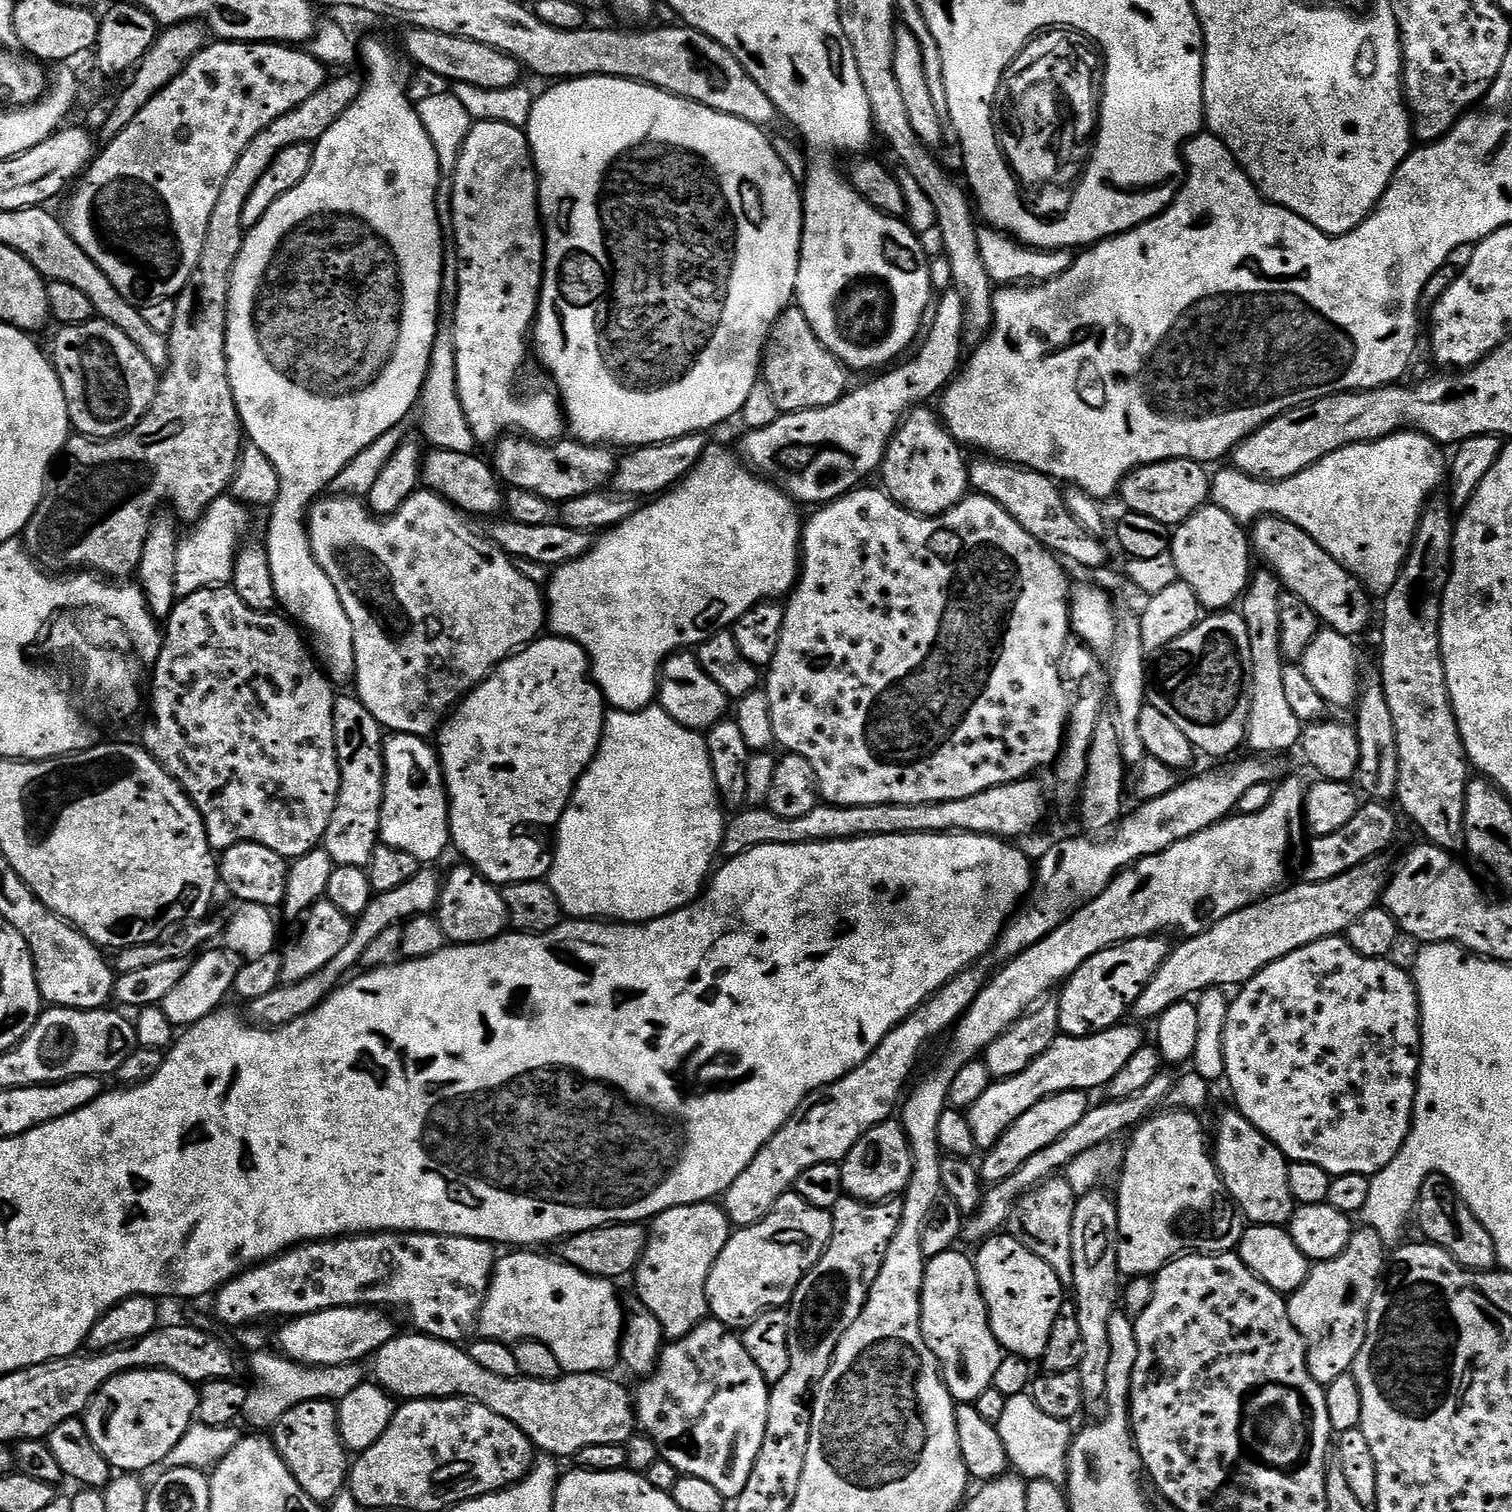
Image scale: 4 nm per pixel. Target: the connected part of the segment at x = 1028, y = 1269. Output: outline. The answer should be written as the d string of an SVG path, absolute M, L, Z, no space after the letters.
M997 1234L988 1237L979 1245L975 1253L974 1263L980 1289L988 1307L988 1321L992 1327L994 1338L1000 1343L1005 1353L1020 1356L1023 1360L1036 1362L1046 1350L1046 1342L1050 1342L1050 1330L1054 1330L1054 1318L1058 1318L1058 1310L1066 1303L1065 1285L1060 1283L1058 1274L1042 1262L1042 1258L1034 1255L1022 1242L1018 1242L1011 1234Z

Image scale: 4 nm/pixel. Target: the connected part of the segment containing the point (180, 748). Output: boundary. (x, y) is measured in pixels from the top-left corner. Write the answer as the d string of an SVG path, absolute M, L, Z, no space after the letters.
M231 586L203 588L189 596L179 597L167 618L164 645L159 658L154 661L153 668L156 669L152 672L153 720L144 724L142 744L184 787L184 793L192 799L194 806L202 814L208 841L213 850L223 850L242 842L254 842L270 846L270 850L274 850L279 856L295 858L317 848L324 839L326 826L330 826L330 814L334 814L334 806L340 793L340 763L334 738L334 706L337 693L332 681L325 676L323 668L310 651L305 637L303 640L300 635L301 629L291 619L276 612L259 612L246 606L246 602L238 598Z

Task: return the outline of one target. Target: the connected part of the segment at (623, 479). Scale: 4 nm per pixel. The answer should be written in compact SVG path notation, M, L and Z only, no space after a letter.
M691 432L657 444L644 444L641 448L625 451L616 461L616 469L610 481L615 491L637 498L655 498L670 488L675 488L707 450L710 440L705 433Z

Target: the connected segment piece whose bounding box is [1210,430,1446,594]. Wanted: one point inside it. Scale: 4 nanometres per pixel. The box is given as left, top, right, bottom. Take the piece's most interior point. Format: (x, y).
(1362, 504)

